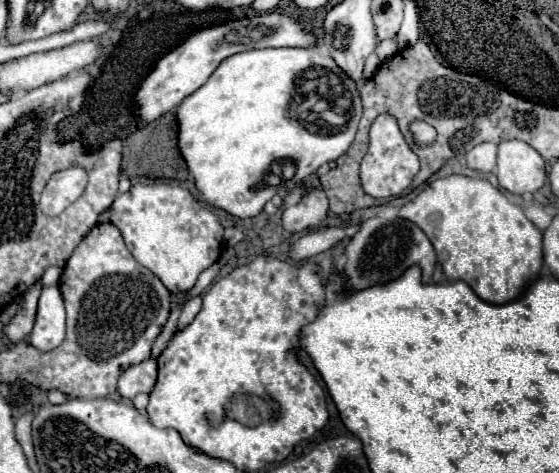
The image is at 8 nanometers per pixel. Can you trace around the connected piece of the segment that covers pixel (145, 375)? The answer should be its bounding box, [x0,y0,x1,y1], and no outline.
[118,360,156,398]

